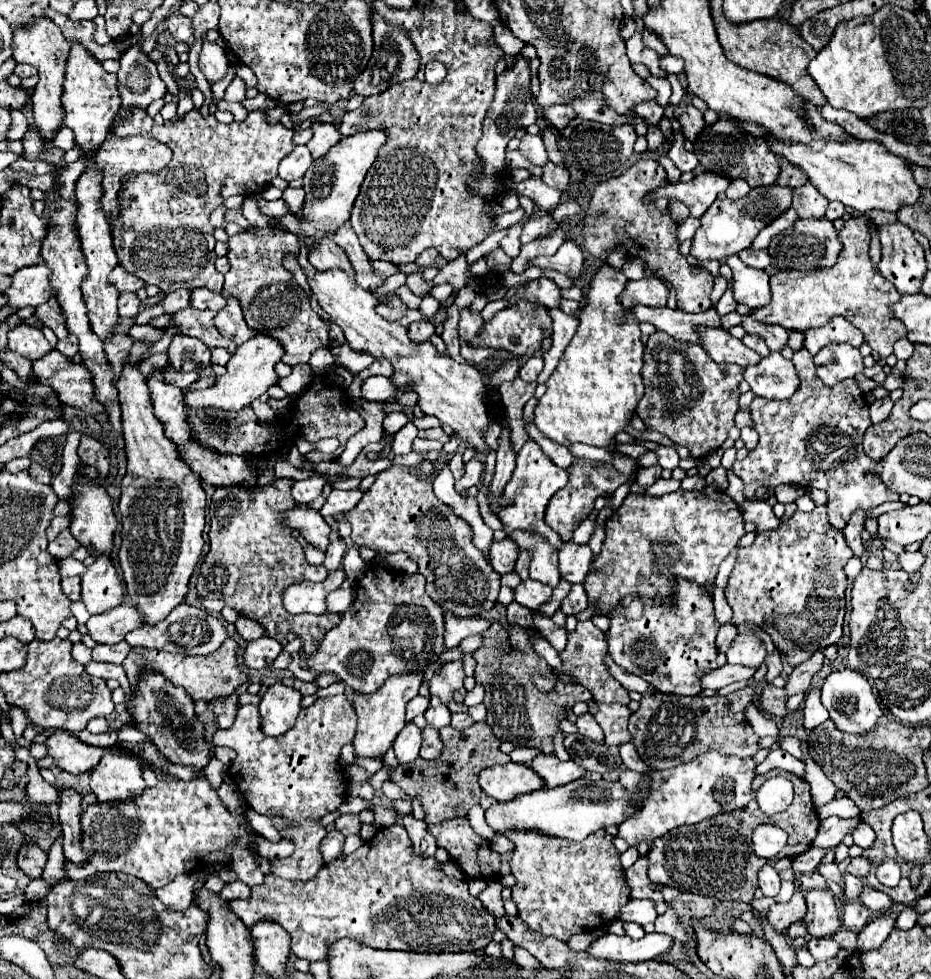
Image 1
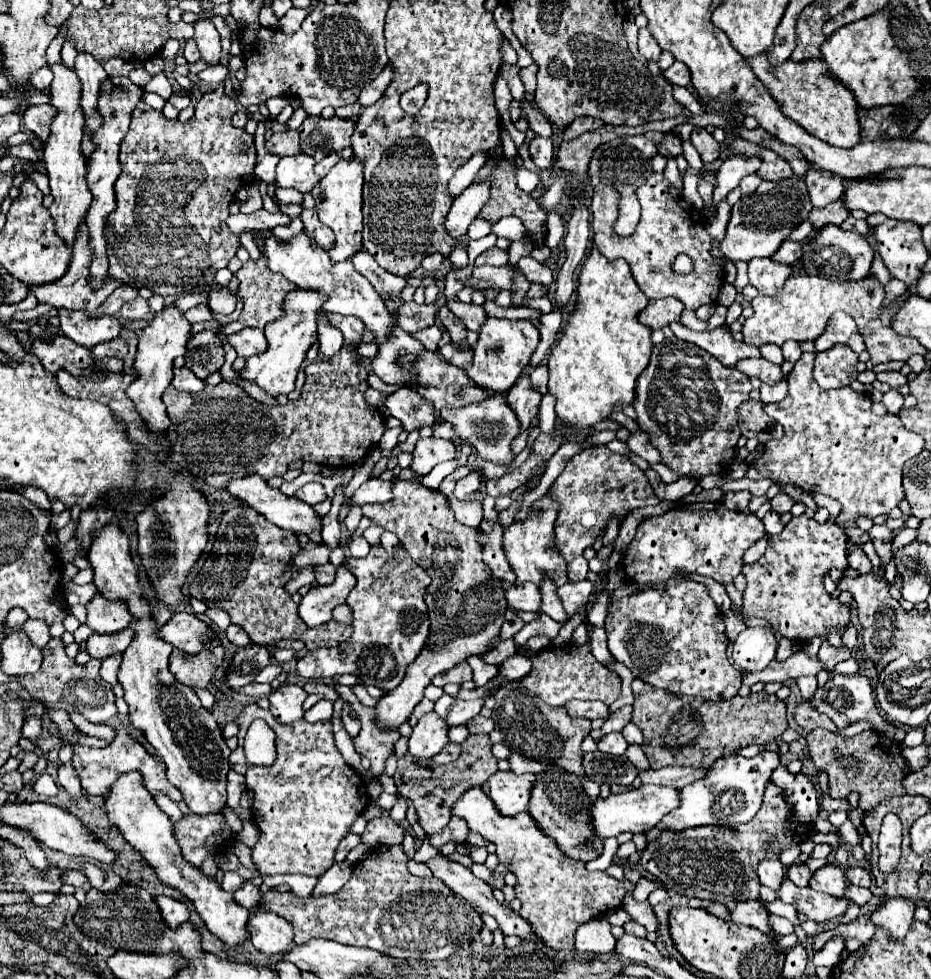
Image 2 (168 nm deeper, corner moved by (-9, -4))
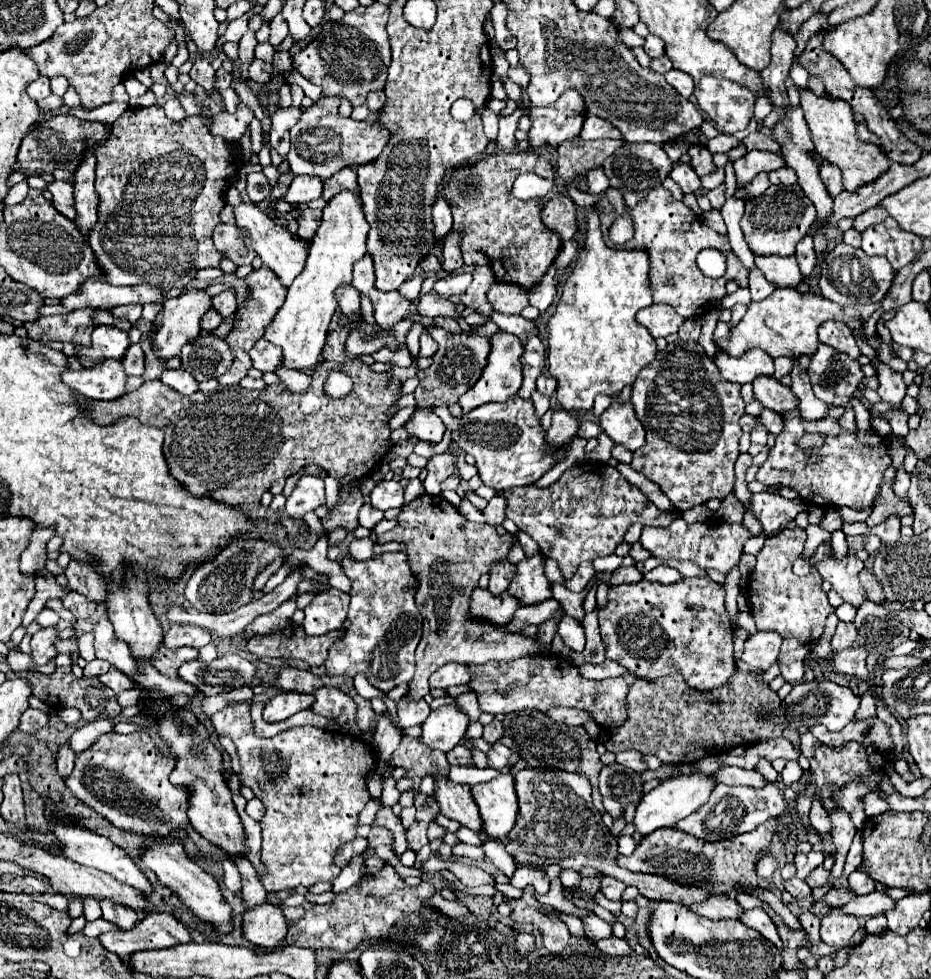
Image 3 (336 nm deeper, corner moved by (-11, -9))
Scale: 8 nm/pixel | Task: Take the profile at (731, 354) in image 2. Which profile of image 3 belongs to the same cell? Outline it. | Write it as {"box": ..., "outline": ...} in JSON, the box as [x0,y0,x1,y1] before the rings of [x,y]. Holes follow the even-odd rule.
{"box":[716,349,774,385],"outline":[[[750,349],[748,353],[744,353],[738,359],[734,359],[726,353],[720,353],[720,355],[716,355],[716,365],[718,365],[722,377],[726,377],[728,381],[740,383],[740,385],[752,383],[760,375],[770,377],[774,373],[774,361],[762,349]]]}

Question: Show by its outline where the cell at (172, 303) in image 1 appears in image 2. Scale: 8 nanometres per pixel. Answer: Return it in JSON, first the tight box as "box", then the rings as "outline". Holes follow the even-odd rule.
{"box":[184,304,212,324],"outline":[[[198,304],[198,306],[190,308],[184,316],[186,316],[186,320],[190,324],[194,324],[194,322],[206,322],[206,320],[210,320],[212,318],[212,312],[210,312],[208,304]]]}

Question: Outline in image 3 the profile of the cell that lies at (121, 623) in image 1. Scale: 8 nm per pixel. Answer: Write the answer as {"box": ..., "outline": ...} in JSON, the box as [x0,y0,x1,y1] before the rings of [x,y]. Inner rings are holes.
{"box":[84,659,110,677],"outline":[[[94,659],[90,661],[86,667],[84,667],[84,677],[98,677],[102,673],[106,673],[110,669],[110,665],[106,661],[100,661],[100,659]]]}

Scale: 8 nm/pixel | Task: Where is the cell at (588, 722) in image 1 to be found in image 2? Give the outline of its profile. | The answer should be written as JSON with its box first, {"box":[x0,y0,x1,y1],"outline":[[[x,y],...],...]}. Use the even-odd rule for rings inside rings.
{"box":[598,732,628,754],"outline":[[[612,732],[612,734],[606,734],[598,740],[598,750],[600,752],[606,752],[606,754],[624,754],[626,752],[626,746],[628,742],[624,740],[624,736],[620,732]]]}

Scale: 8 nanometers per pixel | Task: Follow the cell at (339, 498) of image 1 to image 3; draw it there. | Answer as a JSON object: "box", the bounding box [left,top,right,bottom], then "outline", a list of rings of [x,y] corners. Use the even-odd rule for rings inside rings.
{"box":[370,481,404,511],"outline":[[[386,481],[386,483],[378,483],[374,487],[374,491],[370,493],[370,503],[380,509],[380,511],[388,511],[392,507],[402,507],[404,503],[404,489],[398,481]]]}

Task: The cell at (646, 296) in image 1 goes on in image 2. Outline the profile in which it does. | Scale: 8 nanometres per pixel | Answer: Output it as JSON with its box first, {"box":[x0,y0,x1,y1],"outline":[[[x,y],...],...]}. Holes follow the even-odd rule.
{"box":[638,298,684,330],"outline":[[[660,298],[660,300],[650,300],[648,306],[638,314],[638,320],[652,330],[664,328],[670,322],[680,318],[680,312],[684,310],[684,304],[676,298]]]}

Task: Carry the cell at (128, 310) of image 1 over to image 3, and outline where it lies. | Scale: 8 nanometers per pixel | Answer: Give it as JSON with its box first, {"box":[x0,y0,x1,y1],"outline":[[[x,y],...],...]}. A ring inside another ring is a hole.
{"box":[112,305,142,325],"outline":[[[122,305],[122,307],[112,309],[112,315],[118,317],[118,319],[126,319],[126,321],[130,321],[132,325],[136,325],[136,321],[138,321],[140,315],[142,315],[142,307],[140,307],[140,305]]]}

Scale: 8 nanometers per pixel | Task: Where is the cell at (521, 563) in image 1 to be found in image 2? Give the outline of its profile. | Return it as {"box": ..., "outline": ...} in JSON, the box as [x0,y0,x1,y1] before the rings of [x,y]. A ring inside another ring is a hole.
{"box":[504,492,568,586],"outline":[[[546,492],[538,500],[532,502],[526,520],[514,520],[510,526],[504,528],[504,550],[508,556],[508,562],[516,574],[516,584],[534,582],[540,586],[544,574],[548,574],[558,586],[568,582],[566,576],[566,560],[564,556],[554,548],[554,520],[558,514],[558,500]]]}

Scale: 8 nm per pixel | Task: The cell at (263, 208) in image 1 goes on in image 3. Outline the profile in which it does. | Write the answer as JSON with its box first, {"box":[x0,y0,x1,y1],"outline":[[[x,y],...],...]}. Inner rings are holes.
{"box":[212,223,257,265],"outline":[[[220,223],[214,233],[212,233],[212,239],[214,239],[214,247],[226,257],[230,259],[232,263],[236,265],[246,265],[246,263],[252,263],[257,256],[256,252],[246,247],[244,239],[242,239],[242,233],[236,225],[226,225],[226,223]]]}

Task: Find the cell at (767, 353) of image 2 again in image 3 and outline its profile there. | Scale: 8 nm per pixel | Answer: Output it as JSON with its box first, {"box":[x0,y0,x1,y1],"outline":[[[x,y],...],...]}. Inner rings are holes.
{"box":[774,357,794,379],"outline":[[[788,357],[774,359],[774,363],[776,363],[776,371],[774,371],[774,377],[776,377],[776,379],[782,379],[784,375],[788,375],[788,373],[792,371],[792,365],[794,365],[794,361],[788,359]]]}

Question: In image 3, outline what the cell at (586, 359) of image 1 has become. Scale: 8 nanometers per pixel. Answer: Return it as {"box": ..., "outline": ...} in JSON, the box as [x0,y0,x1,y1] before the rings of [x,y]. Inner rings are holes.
{"box":[546,209,656,415],"outline":[[[592,209],[586,215],[586,241],[576,257],[574,271],[564,283],[562,297],[548,321],[546,343],[548,343],[548,373],[558,381],[556,399],[566,411],[576,411],[586,415],[592,409],[594,397],[598,393],[606,393],[616,397],[624,385],[636,381],[638,373],[656,357],[654,337],[636,321],[636,311],[650,307],[652,297],[648,291],[648,271],[650,261],[644,251],[630,249],[612,249],[602,241],[600,217],[598,211]]]}

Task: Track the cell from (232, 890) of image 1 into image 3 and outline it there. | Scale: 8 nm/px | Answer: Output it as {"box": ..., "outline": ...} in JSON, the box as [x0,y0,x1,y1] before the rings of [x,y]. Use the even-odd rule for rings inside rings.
{"box":[234,859,266,907],"outline":[[[236,859],[234,861],[240,875],[242,875],[242,897],[244,897],[244,903],[248,907],[256,907],[256,905],[262,905],[266,903],[266,889],[260,881],[260,877],[256,875],[252,863],[248,859]]]}

